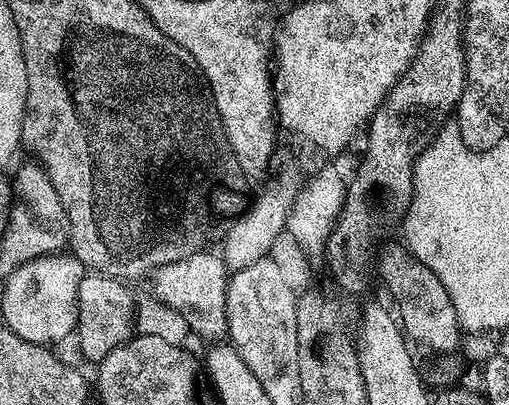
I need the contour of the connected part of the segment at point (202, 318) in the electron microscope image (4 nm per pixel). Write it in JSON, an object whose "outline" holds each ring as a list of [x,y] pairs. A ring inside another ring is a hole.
{"outline":[[[203,251],[190,252],[171,265],[158,268],[154,272],[154,296],[173,309],[179,311],[187,321],[190,332],[196,336],[209,336],[211,331],[228,330],[226,319],[226,289],[228,287],[229,270],[224,258]]]}

